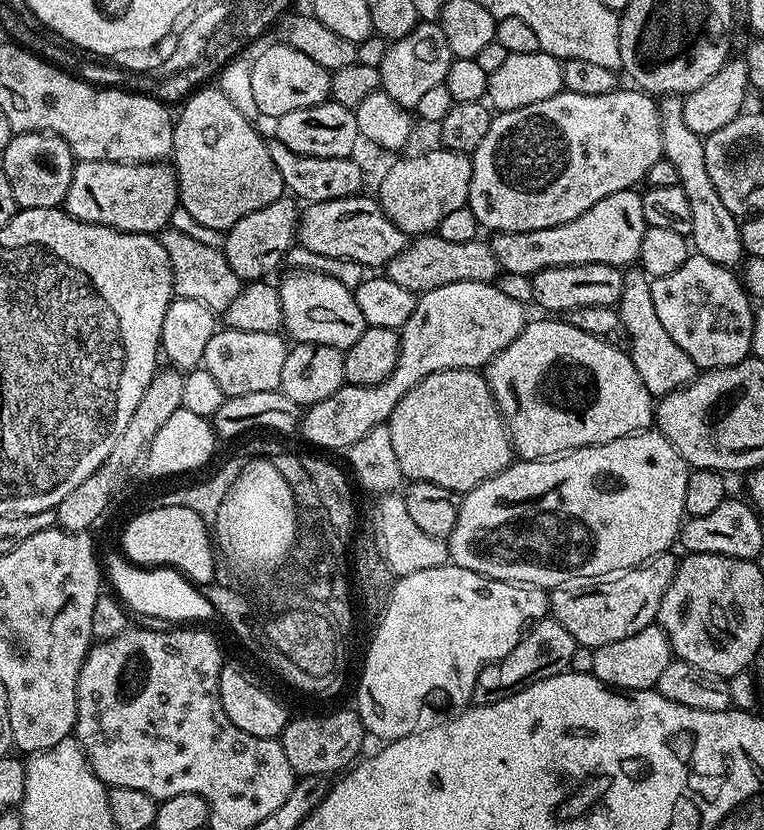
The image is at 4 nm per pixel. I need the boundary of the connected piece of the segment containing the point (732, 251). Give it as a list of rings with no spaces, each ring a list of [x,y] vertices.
[[[678,114],[661,115],[660,133],[663,159],[668,160],[677,170],[680,189],[690,202],[691,247],[696,254],[704,255],[722,267],[735,269],[735,264],[746,256],[740,237],[740,224],[738,217],[730,210],[726,210],[722,198],[718,198],[718,190],[714,190],[714,182],[710,182],[710,174],[706,174],[706,150],[703,139],[694,134],[694,130],[686,126],[686,118]]]

